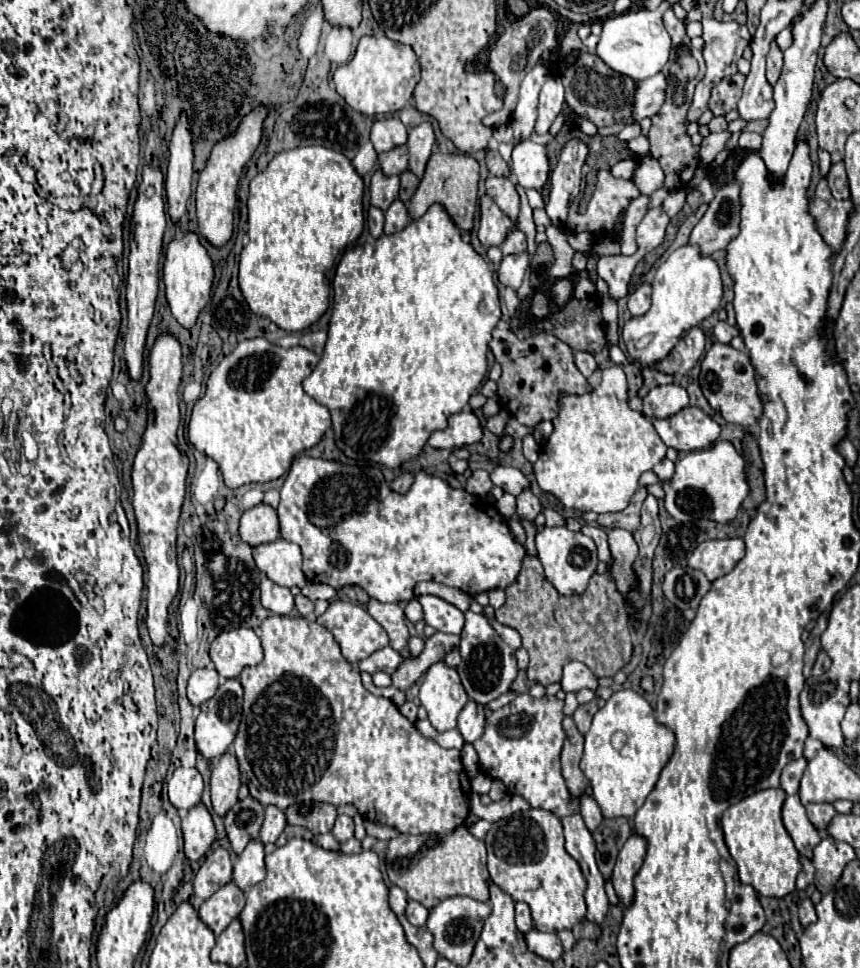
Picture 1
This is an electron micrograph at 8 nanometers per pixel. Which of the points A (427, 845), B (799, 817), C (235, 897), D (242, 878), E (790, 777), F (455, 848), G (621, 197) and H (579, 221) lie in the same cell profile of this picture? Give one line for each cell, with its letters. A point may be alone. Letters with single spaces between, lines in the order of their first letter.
A F
B
C
D
E
G H

